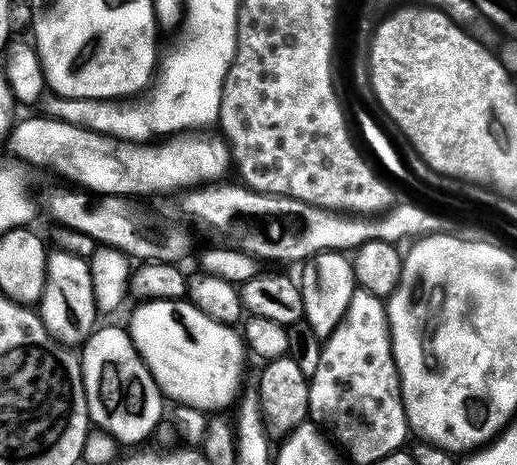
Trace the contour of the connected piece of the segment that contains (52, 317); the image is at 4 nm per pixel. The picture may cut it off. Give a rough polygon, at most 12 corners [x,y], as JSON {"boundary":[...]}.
{"boundary":[[49,253],[38,313],[83,347],[98,329],[89,259]]}

